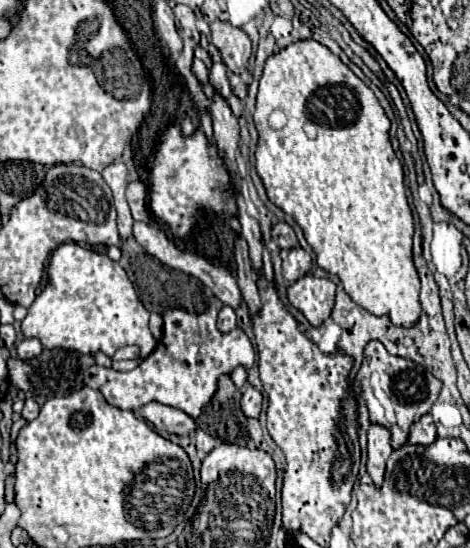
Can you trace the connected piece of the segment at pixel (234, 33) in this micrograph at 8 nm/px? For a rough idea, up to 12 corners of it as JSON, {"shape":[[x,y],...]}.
{"shape":[[229,22],[211,24],[209,42],[231,72],[241,74],[251,40]]}

